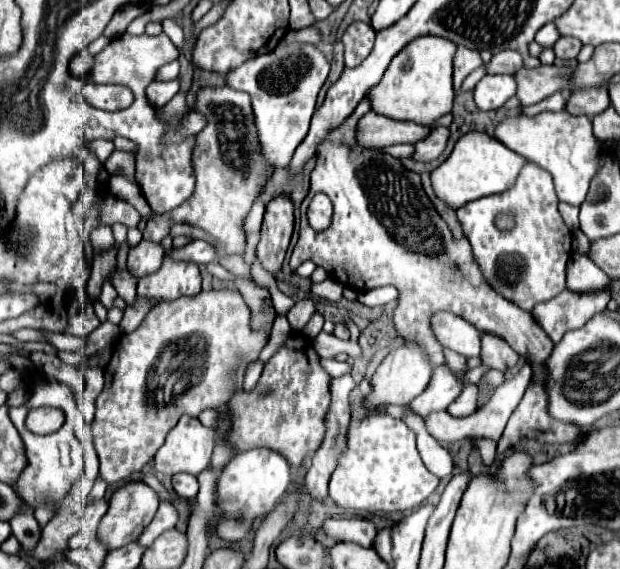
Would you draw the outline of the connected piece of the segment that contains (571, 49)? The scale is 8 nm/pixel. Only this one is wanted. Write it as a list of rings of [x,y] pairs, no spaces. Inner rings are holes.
[[[563,36],[563,38],[559,40],[559,46],[553,46],[553,50],[555,50],[555,54],[557,54],[559,58],[563,58],[563,60],[573,60],[573,58],[579,54],[581,46],[583,46],[581,40]]]

